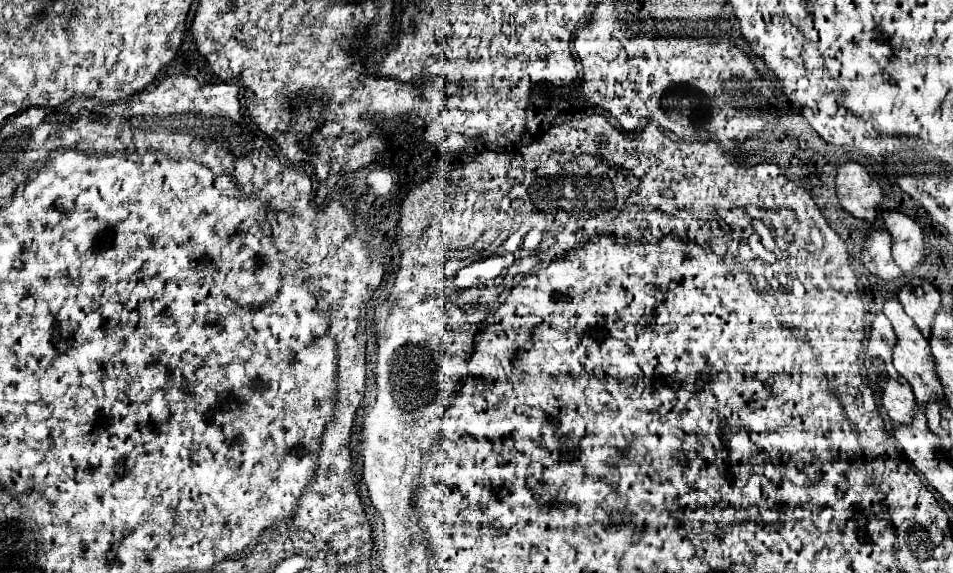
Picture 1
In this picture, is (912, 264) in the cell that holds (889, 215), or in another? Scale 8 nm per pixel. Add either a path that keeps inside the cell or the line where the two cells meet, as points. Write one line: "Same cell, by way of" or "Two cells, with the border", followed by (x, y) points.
Same cell, by way of (915, 239)

